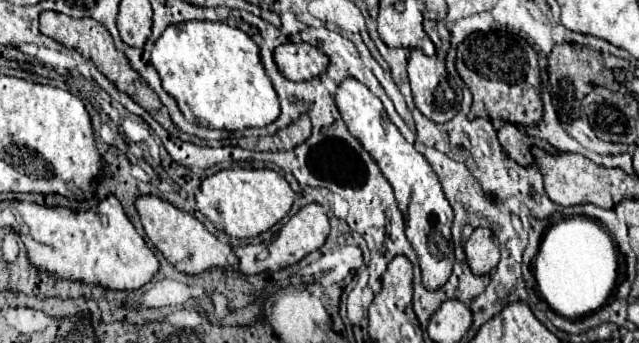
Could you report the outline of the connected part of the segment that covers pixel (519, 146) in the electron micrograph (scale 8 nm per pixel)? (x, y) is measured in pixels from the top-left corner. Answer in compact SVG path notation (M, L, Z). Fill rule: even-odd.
M506 122L500 130L498 130L498 140L502 144L502 148L506 150L506 154L518 162L520 166L530 166L534 162L530 147L537 146L546 152L556 154L557 151L545 140L529 137L522 132L522 129L515 124Z

